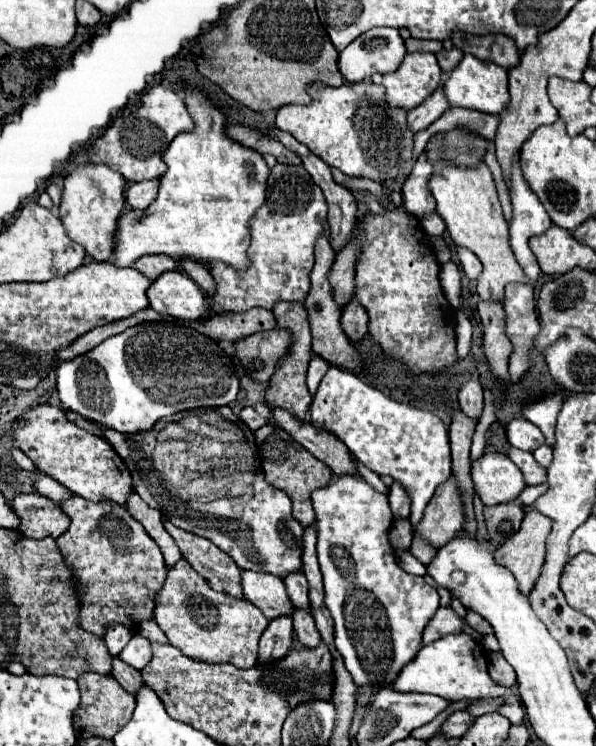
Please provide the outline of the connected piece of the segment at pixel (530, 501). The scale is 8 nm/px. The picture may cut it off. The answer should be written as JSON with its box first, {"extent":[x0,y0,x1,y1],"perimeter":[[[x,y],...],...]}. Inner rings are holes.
{"extent":[519,482,547,508],"perimeter":[[[547,482],[537,484],[537,486],[527,486],[527,488],[519,494],[519,500],[521,500],[521,504],[523,504],[525,508],[533,508],[535,500],[537,500],[545,490],[547,490]]]}

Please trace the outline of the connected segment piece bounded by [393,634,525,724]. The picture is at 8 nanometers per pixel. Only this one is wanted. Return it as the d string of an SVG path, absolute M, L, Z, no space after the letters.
M457 634L457 636L445 636L439 638L427 646L423 646L413 662L409 662L401 674L397 676L395 690L399 692L427 692L427 694L437 694L447 700L473 700L473 698L495 698L503 696L507 700L505 706L499 708L499 712L511 720L511 724L525 722L523 706L517 698L517 694L511 688L501 688L497 686L489 672L487 672L487 656L483 646L473 640L469 634Z

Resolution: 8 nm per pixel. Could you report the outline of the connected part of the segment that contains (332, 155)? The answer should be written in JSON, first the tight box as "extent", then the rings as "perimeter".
{"extent":[277,80,413,182],"perimeter":[[[371,80],[359,84],[345,84],[339,88],[319,84],[307,88],[313,98],[309,106],[283,106],[277,112],[277,128],[293,134],[301,144],[305,144],[313,154],[323,158],[325,164],[339,168],[347,176],[369,178],[375,182],[385,182],[387,178],[395,178],[403,172],[407,162],[411,160],[413,150],[413,134],[407,130],[407,112],[401,108],[389,108],[385,104],[385,88],[371,84]]]}

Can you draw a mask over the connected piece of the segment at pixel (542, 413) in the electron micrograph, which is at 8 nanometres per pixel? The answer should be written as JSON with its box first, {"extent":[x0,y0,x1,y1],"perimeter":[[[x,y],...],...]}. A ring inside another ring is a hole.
{"extent":[523,396,563,446],"perimeter":[[[545,396],[543,400],[537,400],[535,404],[529,404],[523,410],[523,418],[531,420],[535,426],[541,428],[541,432],[547,438],[547,444],[553,446],[553,430],[555,430],[555,418],[561,408],[563,400],[561,396]]]}

